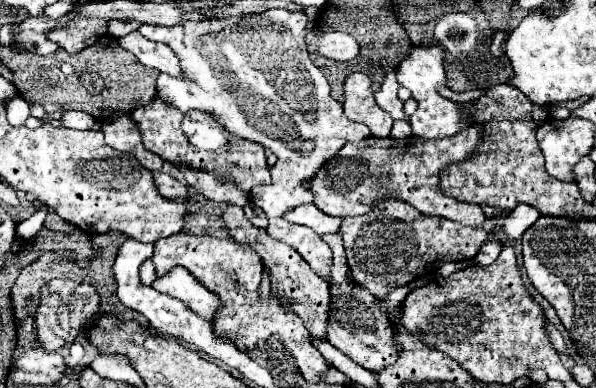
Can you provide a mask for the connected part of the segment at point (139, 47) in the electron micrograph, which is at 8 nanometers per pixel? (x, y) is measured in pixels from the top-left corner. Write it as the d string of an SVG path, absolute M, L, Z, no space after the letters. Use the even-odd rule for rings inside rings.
M133 30L121 38L117 38L119 46L133 52L137 60L147 66L155 68L159 72L167 72L171 76L179 76L179 58L171 48L163 42L151 42L145 36L139 34L139 30Z

